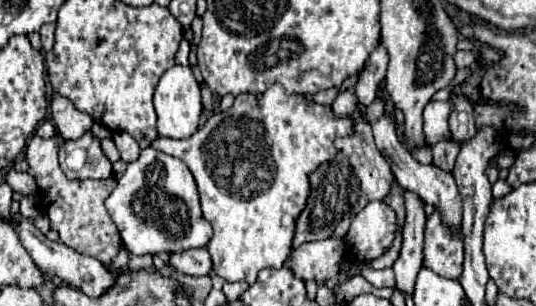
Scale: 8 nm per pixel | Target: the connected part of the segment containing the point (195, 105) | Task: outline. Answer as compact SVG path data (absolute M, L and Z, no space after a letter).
M189 66L169 68L161 76L161 80L155 88L153 102L155 102L155 112L157 112L157 132L159 132L159 136L183 140L183 138L189 138L199 128L201 92L199 92L199 82L195 80Z

